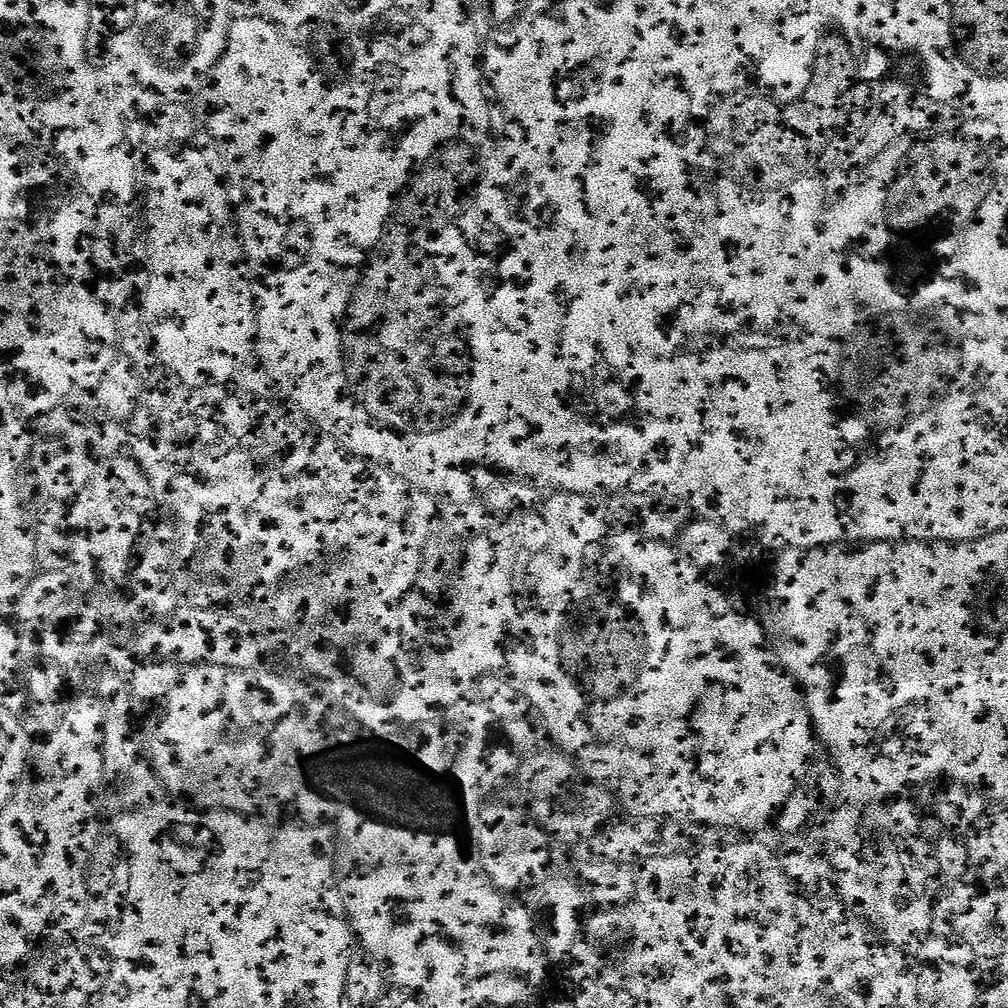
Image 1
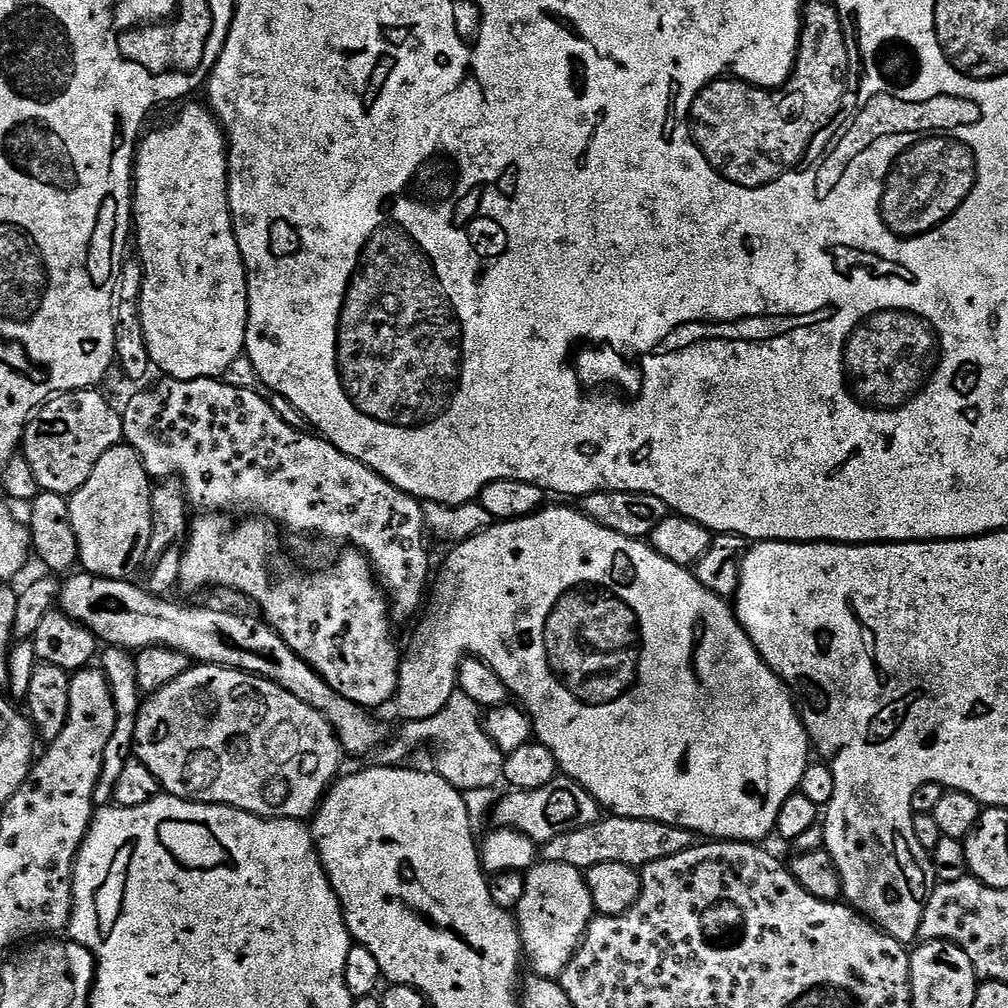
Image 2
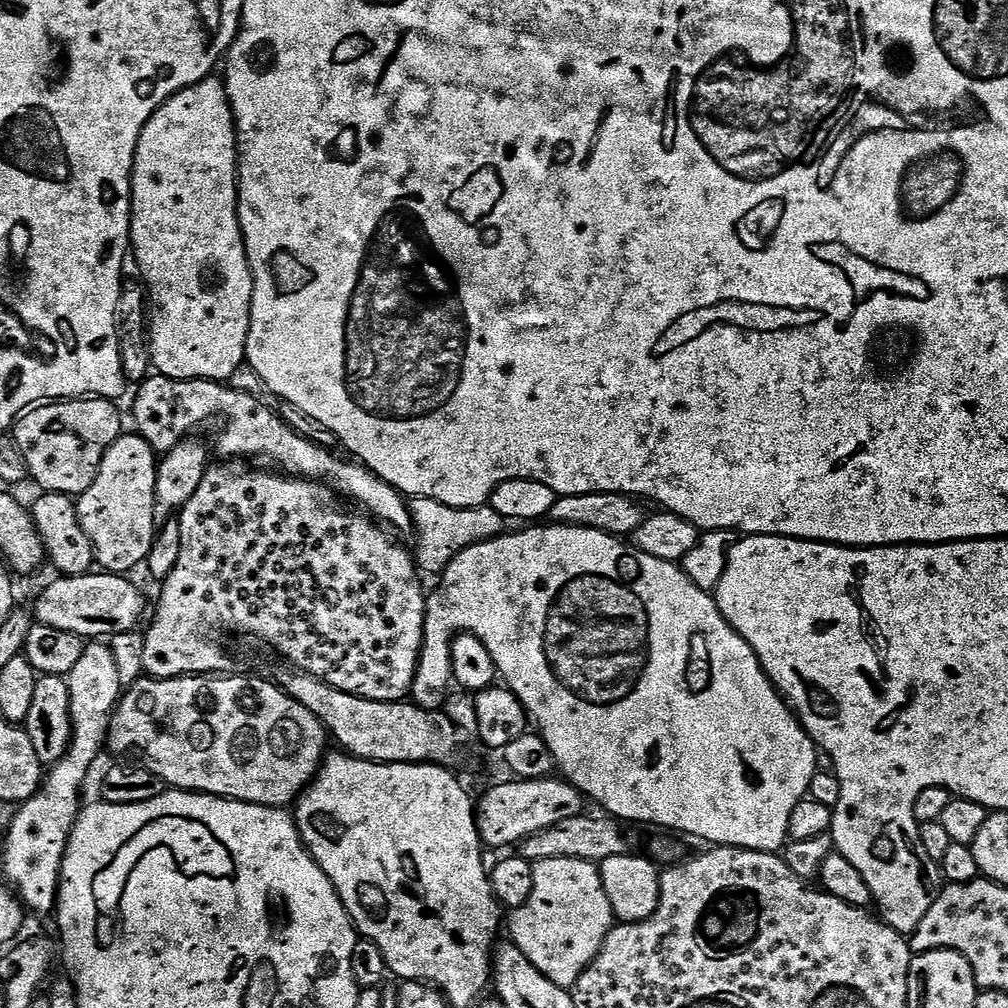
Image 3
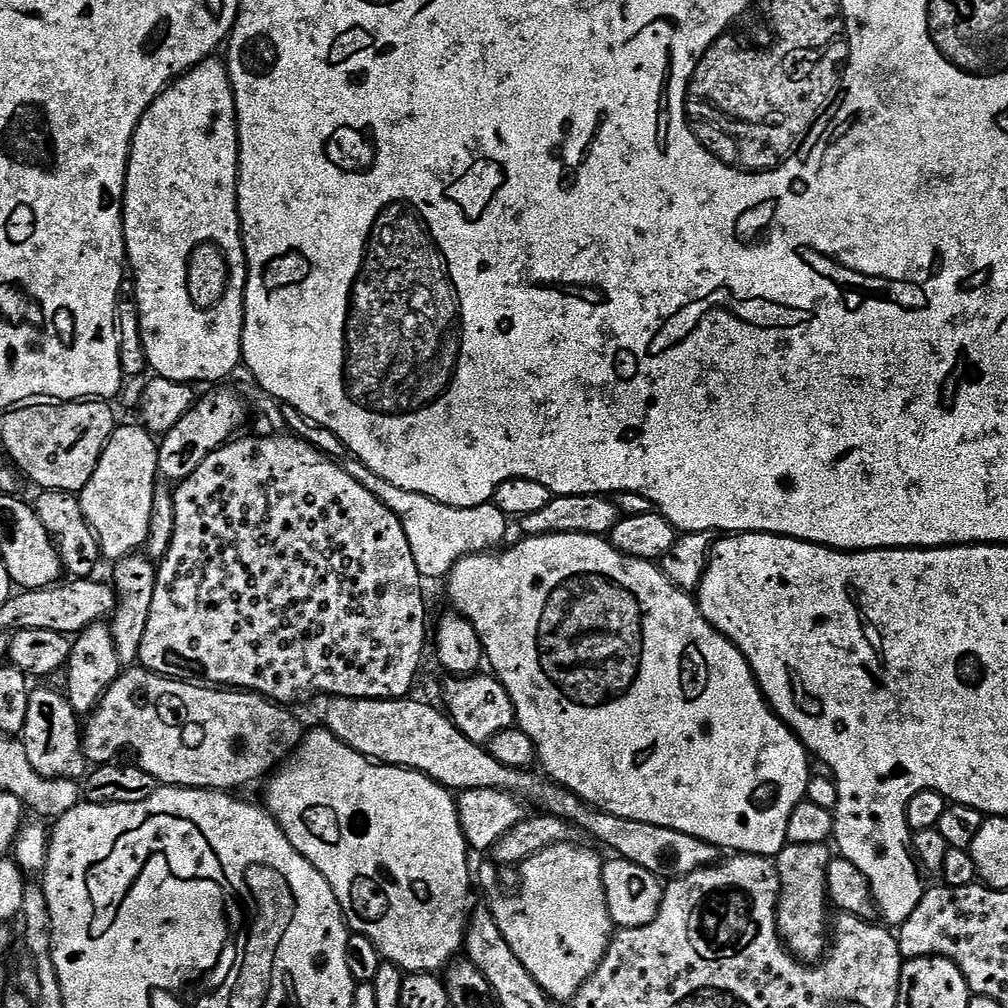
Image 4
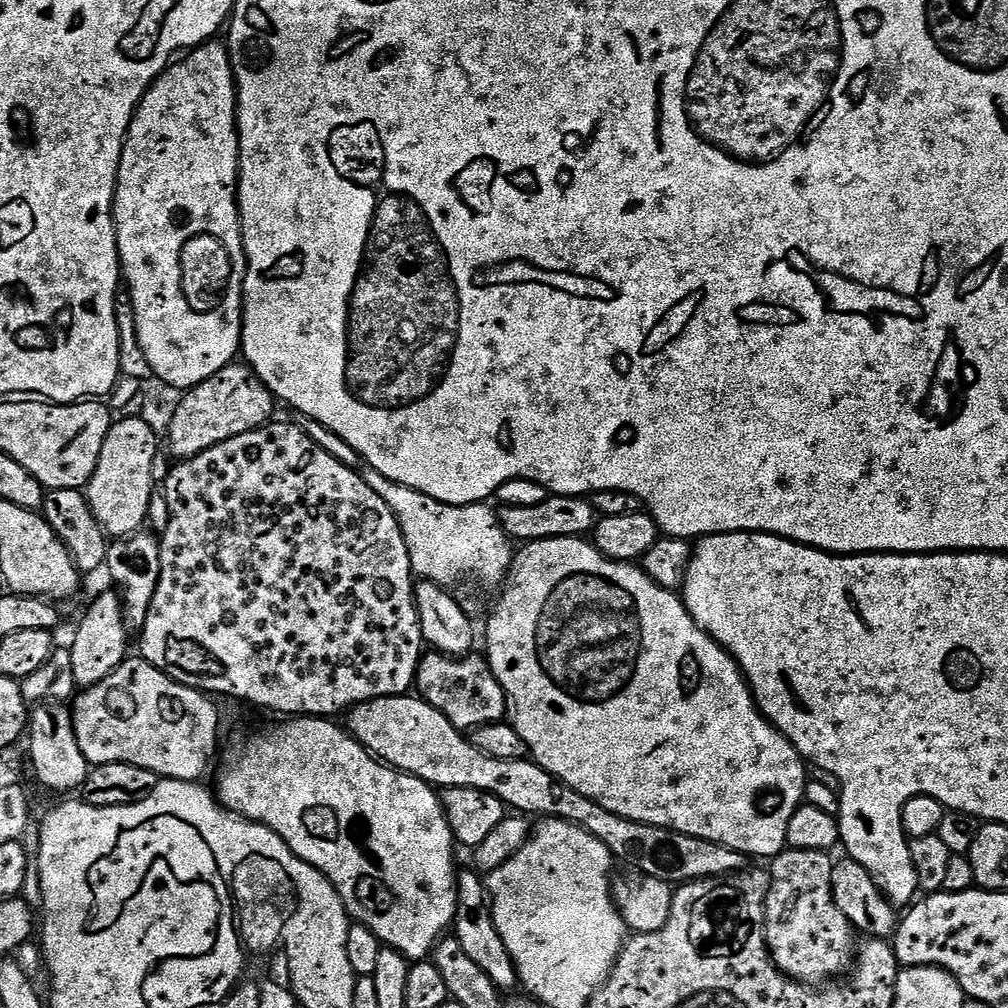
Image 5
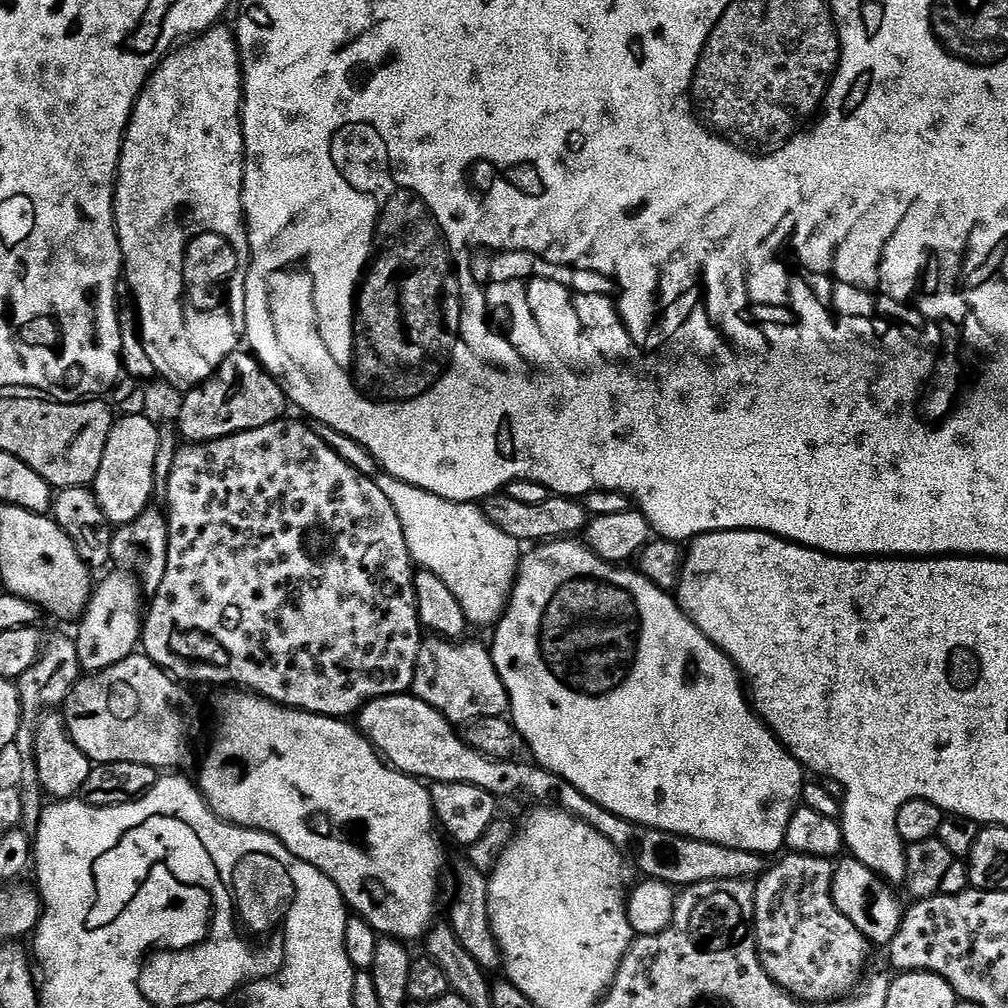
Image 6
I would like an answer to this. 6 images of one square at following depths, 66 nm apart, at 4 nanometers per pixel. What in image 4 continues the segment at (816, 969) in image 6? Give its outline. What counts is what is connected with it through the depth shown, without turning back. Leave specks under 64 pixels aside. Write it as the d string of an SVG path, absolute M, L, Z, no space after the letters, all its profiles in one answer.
M818 842L787 843L774 857L780 879L780 907L776 914L776 925L785 948L804 962L819 961L830 944L828 867L832 859L833 849L828 844Z

